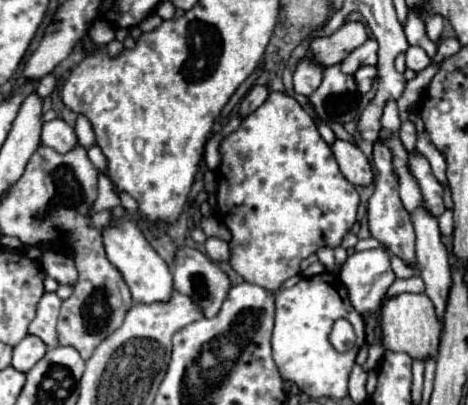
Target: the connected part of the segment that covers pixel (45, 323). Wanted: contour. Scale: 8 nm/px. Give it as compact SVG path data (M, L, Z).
M55 292L43 294L43 298L37 304L37 316L29 324L29 334L41 338L47 348L55 348L57 344L55 324L57 324L59 308L61 308L61 300Z

